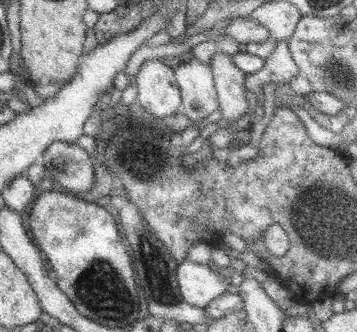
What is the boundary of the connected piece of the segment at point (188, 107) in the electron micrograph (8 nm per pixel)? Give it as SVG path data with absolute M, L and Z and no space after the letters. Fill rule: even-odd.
M196 59L188 63L175 61L173 76L181 98L180 113L191 123L208 117L217 109L216 95L212 86L208 64Z

